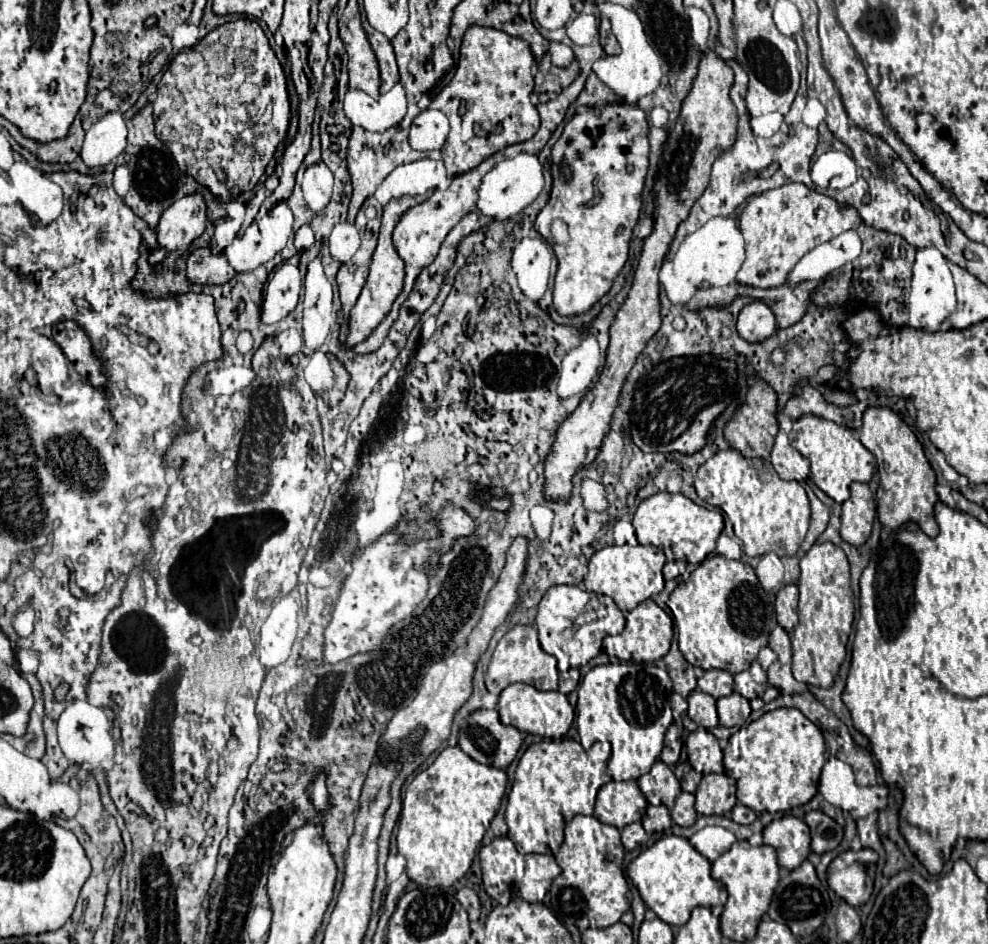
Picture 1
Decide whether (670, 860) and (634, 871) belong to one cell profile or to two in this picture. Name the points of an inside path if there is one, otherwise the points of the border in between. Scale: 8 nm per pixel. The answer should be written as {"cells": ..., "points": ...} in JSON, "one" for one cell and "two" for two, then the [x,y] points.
{"cells":"one","points":[[641,871]]}

